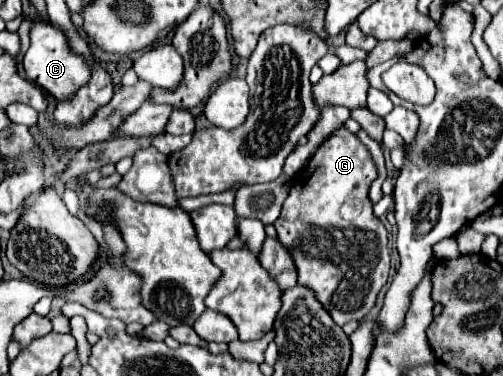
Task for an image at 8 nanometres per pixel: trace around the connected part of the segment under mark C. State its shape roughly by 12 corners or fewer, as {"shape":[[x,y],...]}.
{"shape":[[34,20],[26,78],[58,100],[90,80],[64,34]]}

